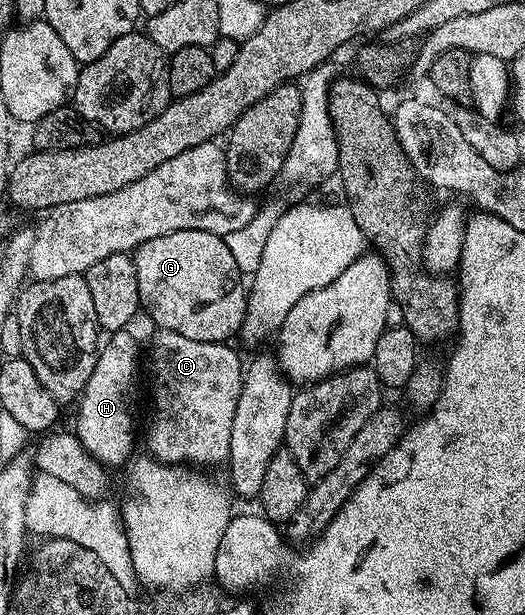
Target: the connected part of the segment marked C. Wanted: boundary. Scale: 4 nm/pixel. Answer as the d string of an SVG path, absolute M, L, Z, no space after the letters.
M159 329L156 334L151 341L151 405L155 410L147 429L146 452L165 465L222 466L229 455L230 432L238 395L241 394L244 362L239 362L230 344L222 341L185 339L185 335L177 335L168 329Z

